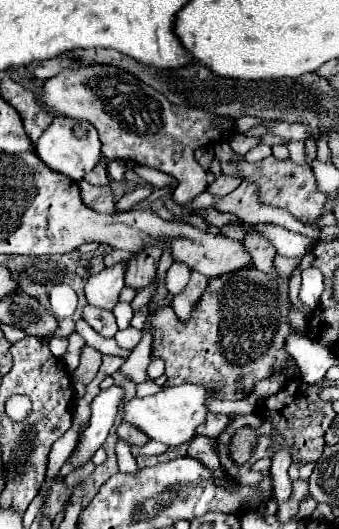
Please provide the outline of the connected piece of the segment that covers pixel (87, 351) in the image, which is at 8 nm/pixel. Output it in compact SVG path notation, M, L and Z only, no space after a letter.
M83 346L81 348L81 364L79 364L79 368L73 370L71 376L81 384L89 384L95 378L99 366L101 366L101 352L91 346Z

